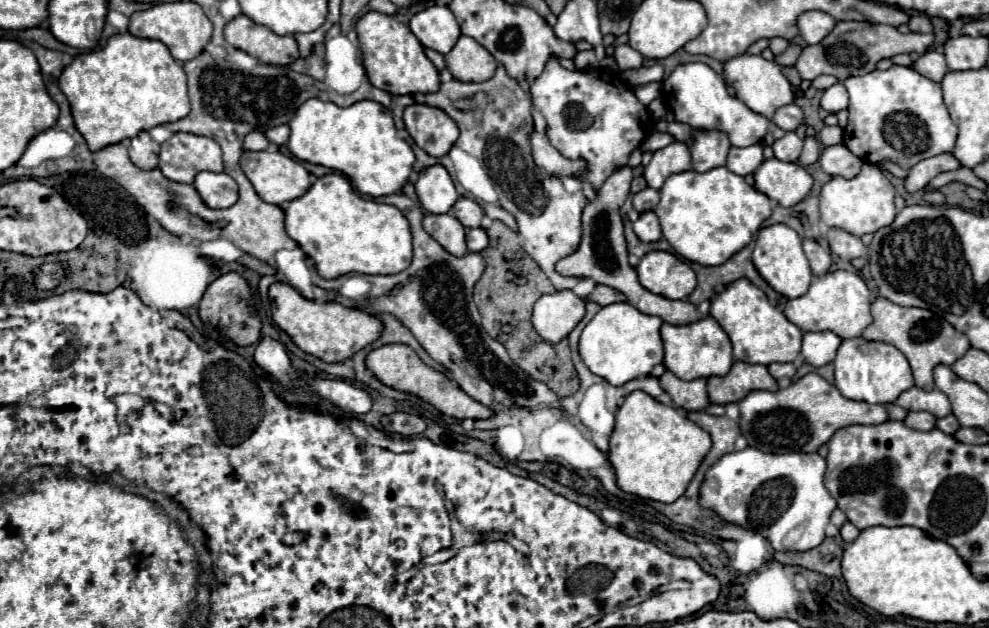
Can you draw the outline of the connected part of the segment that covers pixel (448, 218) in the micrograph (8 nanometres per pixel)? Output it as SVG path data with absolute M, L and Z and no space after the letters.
M426 214L424 230L450 254L464 256L466 248L466 230L452 214Z

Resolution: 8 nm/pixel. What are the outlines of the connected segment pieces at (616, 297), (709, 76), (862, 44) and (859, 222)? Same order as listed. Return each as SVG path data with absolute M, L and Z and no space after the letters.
M598 284L598 286L594 288L594 292L592 292L586 300L598 302L600 306L608 306L608 304L614 304L614 302L624 302L626 296L624 296L622 292L618 292L616 288L610 288L610 286Z
M694 62L678 66L664 82L662 94L674 112L678 122L686 122L692 128L720 128L728 134L732 146L752 146L764 140L766 132L770 130L770 120L752 112L742 100L730 96L726 84L720 74L716 74L708 64Z
M838 22L836 28L814 46L806 46L794 64L802 80L814 80L820 74L832 74L840 82L844 82L848 76L862 76L876 68L876 62L882 58L892 58L896 54L910 54L918 52L924 54L934 42L932 34L920 34L920 32L908 32L902 34L894 26L884 24L868 24L868 22Z
M864 162L862 170L852 178L834 176L830 182L822 186L820 192L820 216L826 226L842 228L854 236L862 236L868 232L876 232L888 224L892 224L896 216L894 208L894 186L886 178L880 166Z

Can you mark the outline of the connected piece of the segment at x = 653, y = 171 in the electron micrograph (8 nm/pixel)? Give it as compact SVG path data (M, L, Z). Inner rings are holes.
M672 142L668 148L660 148L654 152L650 164L644 168L644 178L650 188L660 188L664 180L672 174L686 172L692 168L692 156L688 152L688 144Z

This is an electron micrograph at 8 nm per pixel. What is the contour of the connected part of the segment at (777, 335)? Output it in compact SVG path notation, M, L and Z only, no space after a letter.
M748 278L734 280L724 292L716 294L710 302L710 316L730 336L736 360L768 366L772 362L794 362L800 354L802 330L788 322L786 316L770 304L768 296Z

